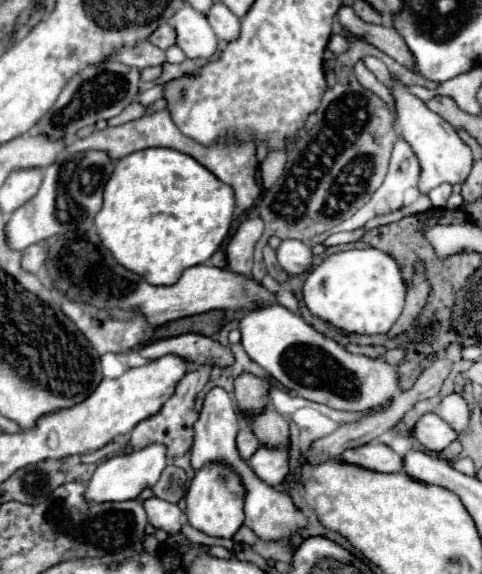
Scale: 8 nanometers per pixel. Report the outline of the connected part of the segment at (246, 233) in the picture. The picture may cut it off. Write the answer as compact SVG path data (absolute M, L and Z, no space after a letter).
M249 217L237 225L237 229L227 239L227 247L225 247L231 271L251 277L253 251L255 251L255 243L259 241L261 235L263 235L261 217Z

